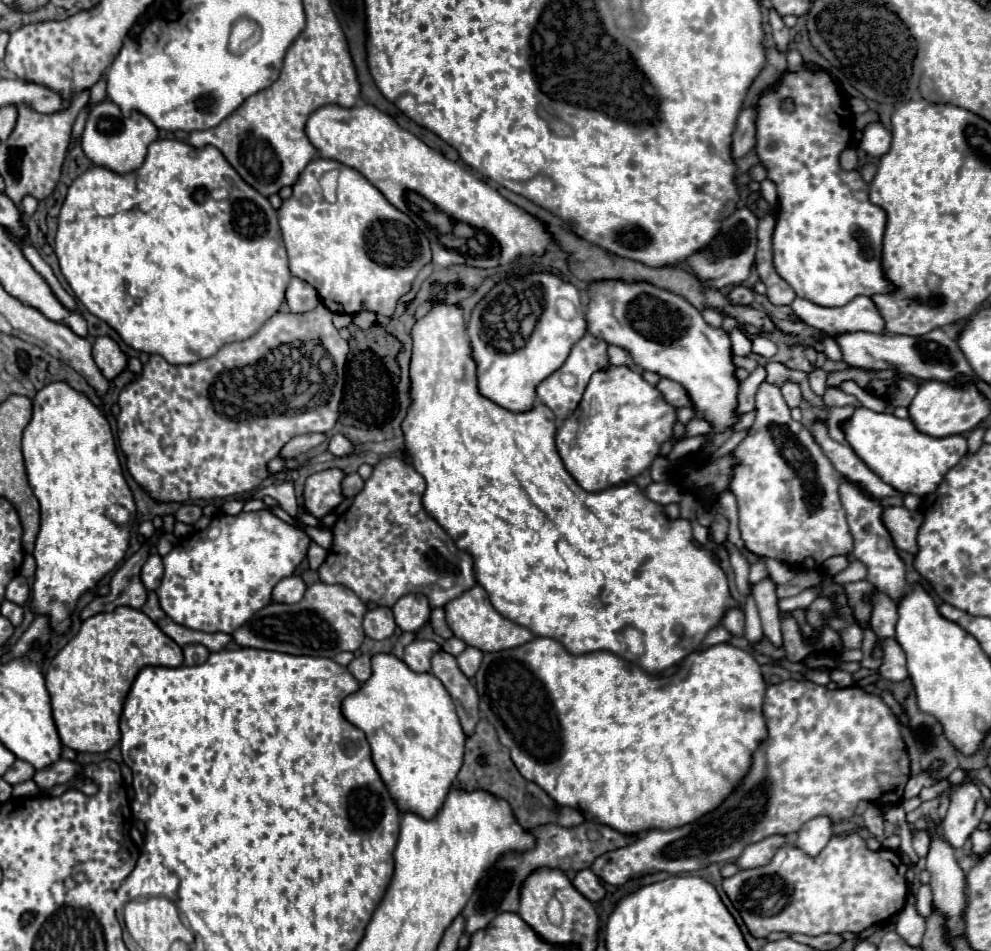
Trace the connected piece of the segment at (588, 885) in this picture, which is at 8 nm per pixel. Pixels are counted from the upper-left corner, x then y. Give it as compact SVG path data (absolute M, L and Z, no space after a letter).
M590 869L578 871L576 877L572 879L572 883L574 883L574 887L576 887L586 899L590 899L592 903L604 899L604 895L606 895L606 889L604 889L602 881L600 881Z

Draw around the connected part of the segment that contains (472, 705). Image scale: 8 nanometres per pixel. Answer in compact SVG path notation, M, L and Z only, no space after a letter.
M442 649L438 653L434 653L434 657L432 657L432 673L448 689L448 693L456 705L462 729L466 735L470 735L472 729L476 727L478 719L480 719L480 715L478 715L478 693L476 693L474 685L460 671L456 657L442 651Z

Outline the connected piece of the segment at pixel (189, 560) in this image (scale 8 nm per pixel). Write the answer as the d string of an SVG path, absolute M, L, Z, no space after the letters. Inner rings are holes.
M270 509L238 515L218 515L208 529L198 531L198 535L192 535L184 543L176 545L164 557L164 577L156 591L160 607L164 609L164 613L168 613L168 617L172 617L172 621L188 629L206 633L234 633L256 611L270 603L274 585L296 571L296 567L306 557L308 545L310 537L304 531L278 519L274 513L270 513ZM212 529L216 529L216 539L210 537Z

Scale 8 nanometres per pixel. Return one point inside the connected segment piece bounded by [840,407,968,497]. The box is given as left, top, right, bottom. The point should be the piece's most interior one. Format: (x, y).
(909, 461)

